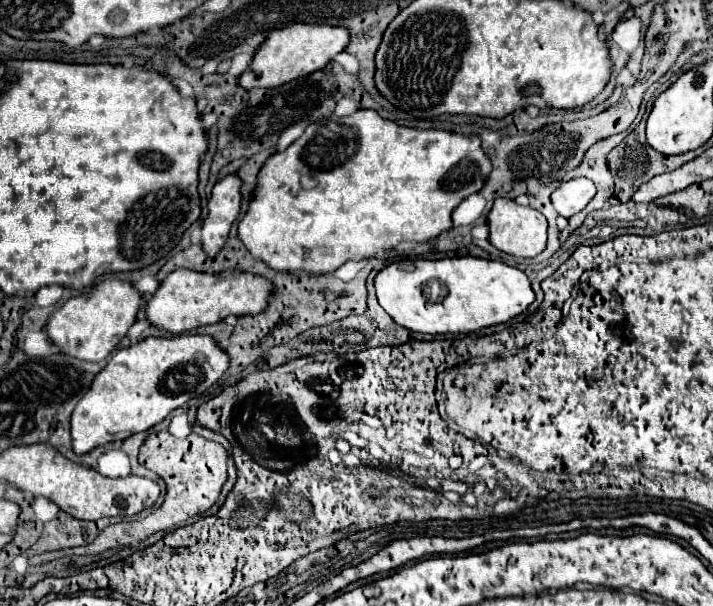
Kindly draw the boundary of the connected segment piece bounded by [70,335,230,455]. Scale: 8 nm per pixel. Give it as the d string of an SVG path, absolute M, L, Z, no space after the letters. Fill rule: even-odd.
M176 335L176 337L148 337L126 349L120 349L108 365L94 377L90 391L78 401L72 413L72 449L78 455L92 451L98 445L124 441L126 437L148 431L166 419L168 413L188 403L192 397L202 395L212 387L230 367L230 357L210 335Z

